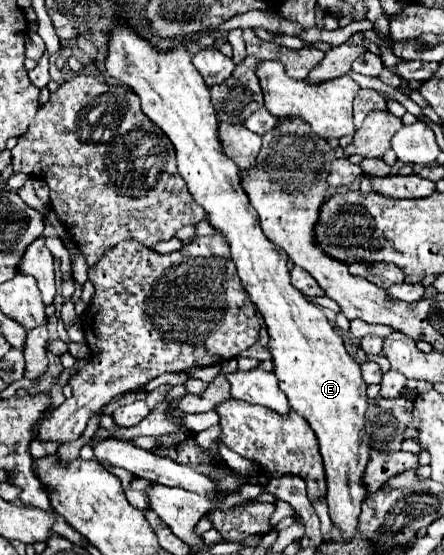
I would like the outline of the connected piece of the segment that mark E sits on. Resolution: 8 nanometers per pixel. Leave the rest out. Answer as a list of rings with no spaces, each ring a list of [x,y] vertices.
[[[120,16],[114,20],[110,32],[108,32],[108,54],[106,54],[106,72],[128,84],[142,100],[142,112],[164,130],[164,134],[172,140],[176,148],[178,158],[178,172],[188,184],[188,192],[192,198],[206,210],[208,222],[214,226],[216,232],[220,232],[228,244],[230,244],[230,256],[238,268],[238,276],[242,280],[244,290],[248,292],[250,300],[262,314],[266,326],[268,326],[268,350],[274,360],[274,374],[280,382],[280,390],[288,396],[288,402],[292,410],[296,410],[300,416],[306,418],[310,428],[314,430],[318,442],[320,442],[320,454],[324,458],[324,470],[326,470],[326,482],[328,482],[328,506],[330,506],[330,518],[334,524],[338,524],[344,530],[346,538],[352,538],[356,534],[356,524],[360,516],[360,504],[366,498],[362,474],[368,464],[368,436],[364,432],[364,412],[366,412],[366,384],[360,374],[360,366],[348,356],[342,338],[334,332],[324,312],[310,304],[308,298],[304,298],[302,292],[298,292],[288,274],[288,254],[272,244],[260,224],[256,210],[252,208],[246,190],[242,188],[242,170],[224,154],[222,142],[218,138],[218,118],[214,112],[214,106],[210,102],[210,90],[200,76],[200,72],[192,64],[192,54],[188,50],[188,40],[180,40],[178,46],[170,50],[156,48],[150,40],[140,36],[130,22]]]

